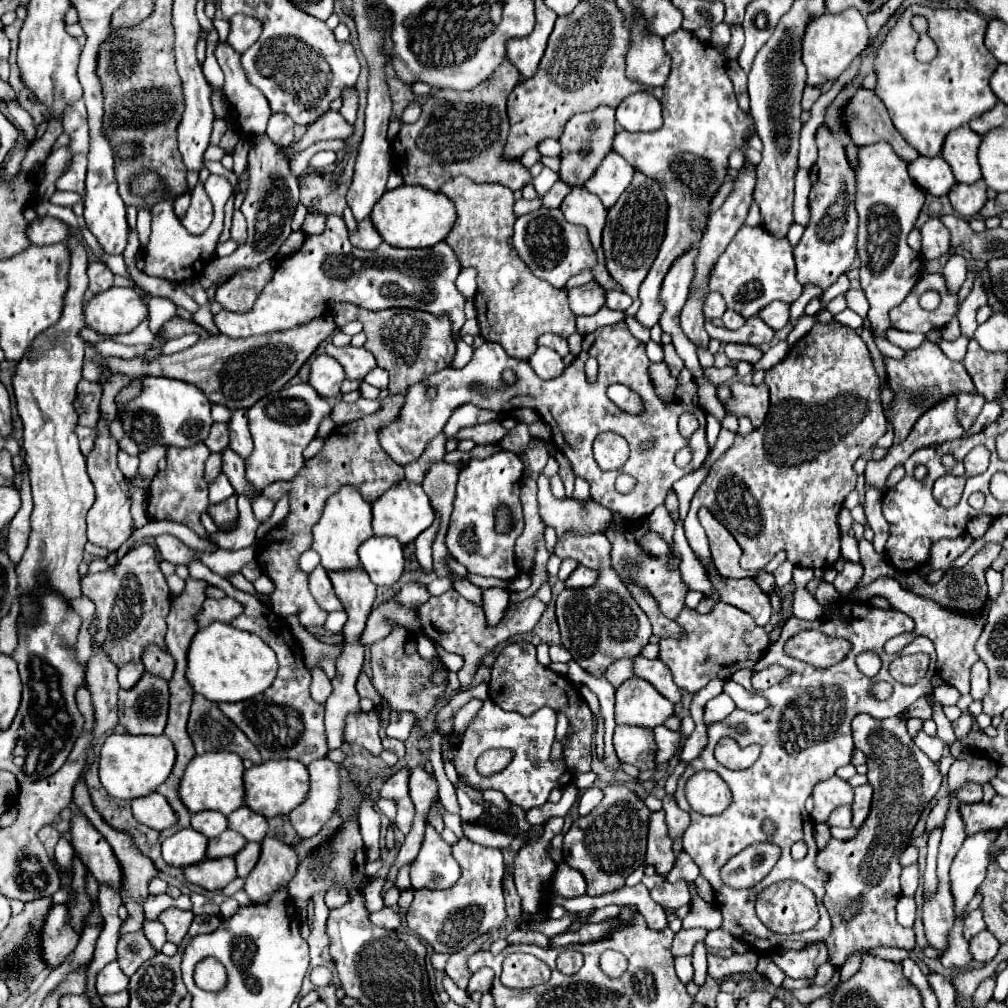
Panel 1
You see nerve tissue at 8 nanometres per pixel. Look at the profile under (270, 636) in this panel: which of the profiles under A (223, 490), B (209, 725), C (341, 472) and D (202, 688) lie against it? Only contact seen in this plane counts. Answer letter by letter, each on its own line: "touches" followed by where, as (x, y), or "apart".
A: apart
B: touches (240, 731)
C: touches (276, 613)
D: touches (276, 659)

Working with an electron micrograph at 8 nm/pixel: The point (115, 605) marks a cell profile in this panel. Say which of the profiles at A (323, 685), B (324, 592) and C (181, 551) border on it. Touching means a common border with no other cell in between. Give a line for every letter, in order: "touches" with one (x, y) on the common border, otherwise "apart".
A: apart
B: apart
C: touches (156, 550)

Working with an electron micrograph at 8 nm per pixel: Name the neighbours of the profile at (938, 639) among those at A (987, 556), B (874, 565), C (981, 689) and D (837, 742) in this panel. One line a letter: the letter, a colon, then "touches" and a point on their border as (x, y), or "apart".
A: touches (951, 609)
B: touches (874, 579)
C: touches (969, 674)
D: touches (933, 646)

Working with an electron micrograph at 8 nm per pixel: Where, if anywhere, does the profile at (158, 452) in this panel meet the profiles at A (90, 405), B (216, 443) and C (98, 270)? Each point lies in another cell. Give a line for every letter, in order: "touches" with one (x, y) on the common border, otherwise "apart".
A: apart
B: apart
C: apart

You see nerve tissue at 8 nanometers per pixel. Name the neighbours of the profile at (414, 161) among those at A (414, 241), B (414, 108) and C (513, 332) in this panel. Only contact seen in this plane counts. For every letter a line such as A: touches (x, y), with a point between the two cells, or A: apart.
A: touches (421, 186)
B: touches (417, 119)
C: touches (476, 182)

